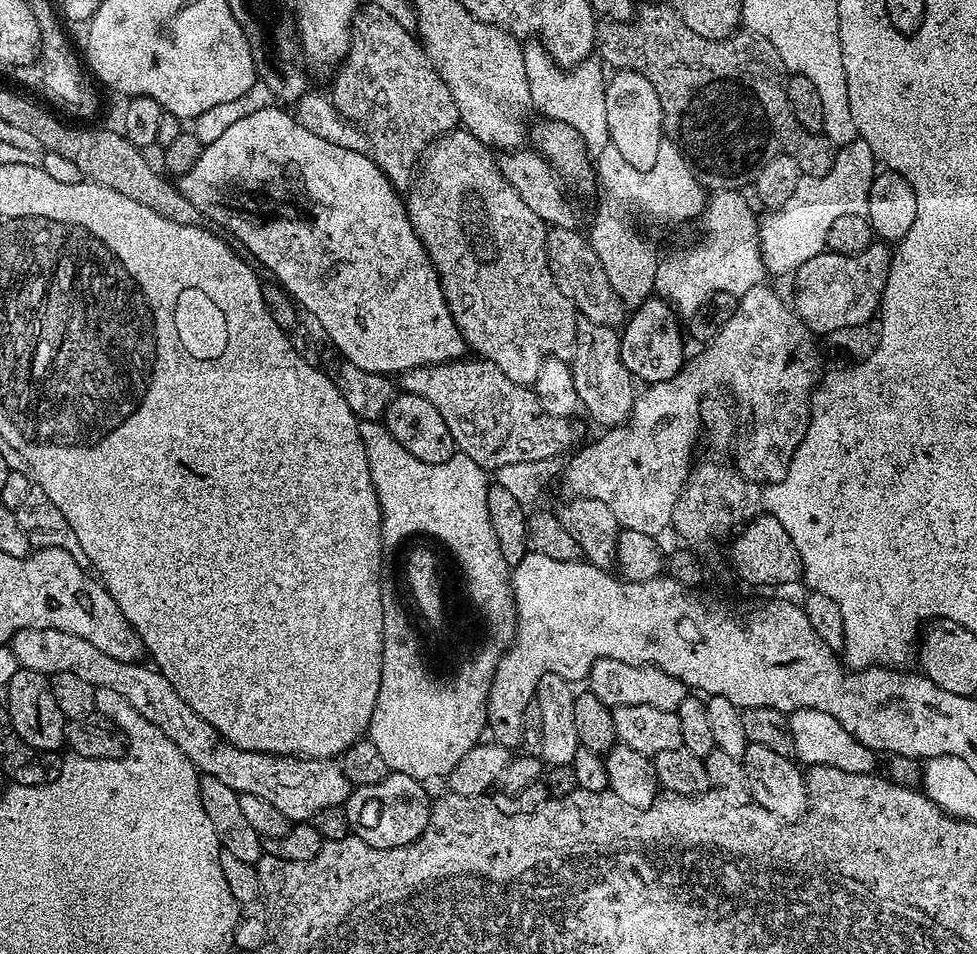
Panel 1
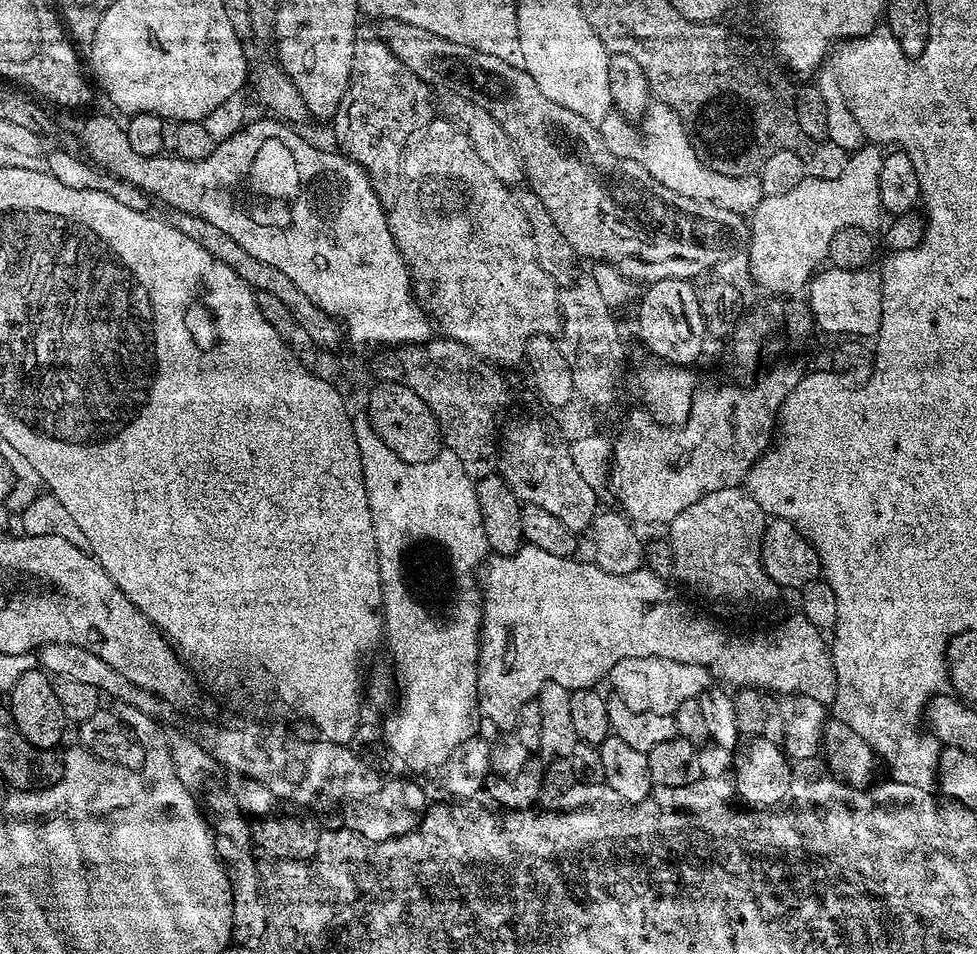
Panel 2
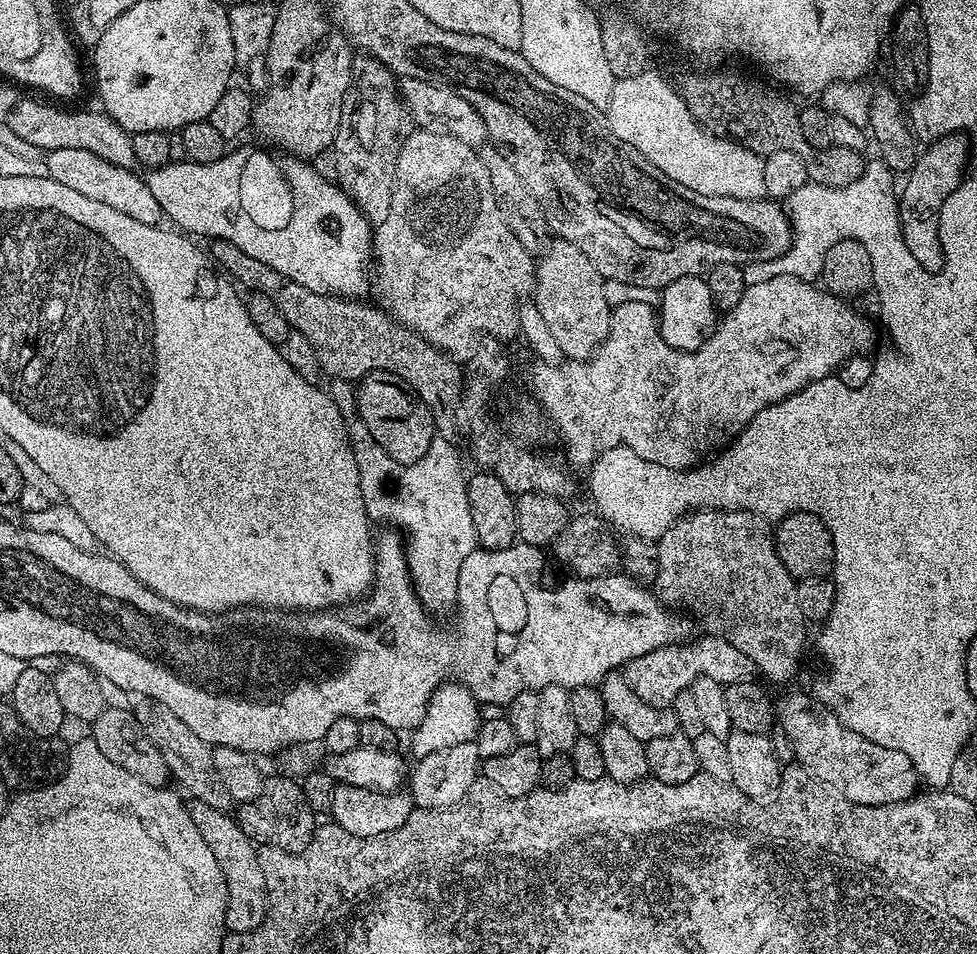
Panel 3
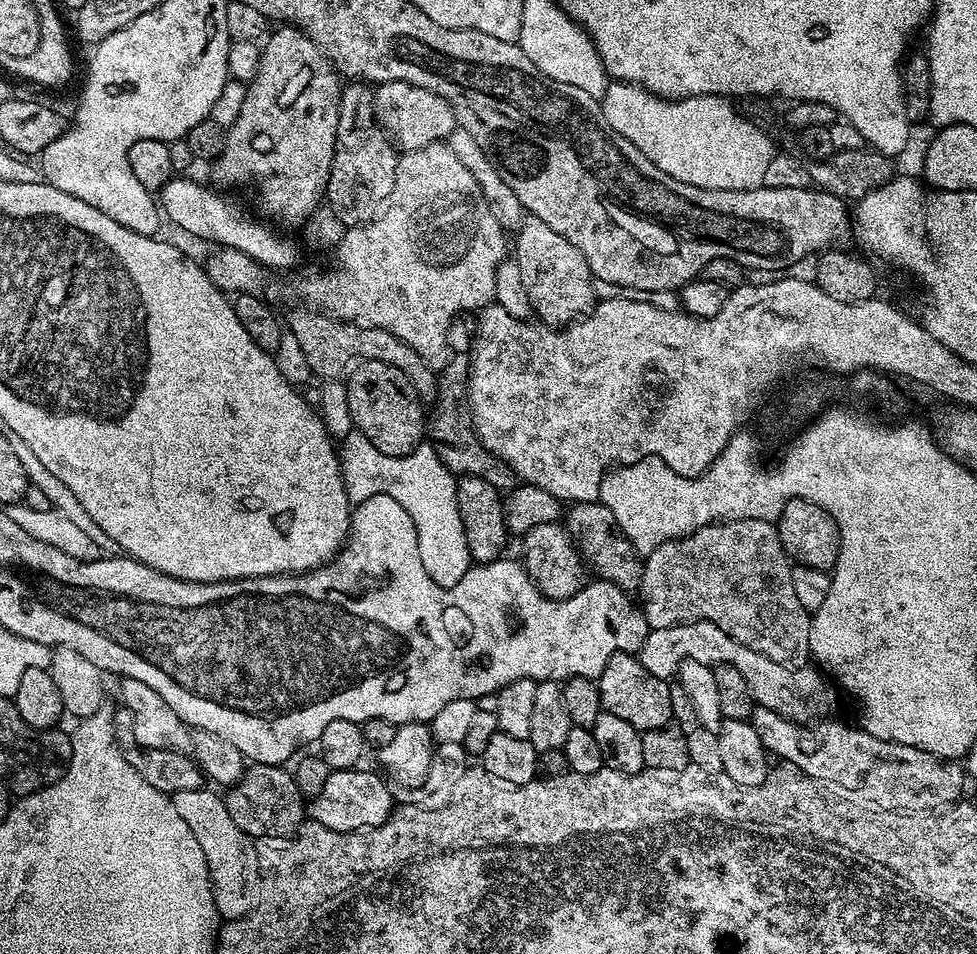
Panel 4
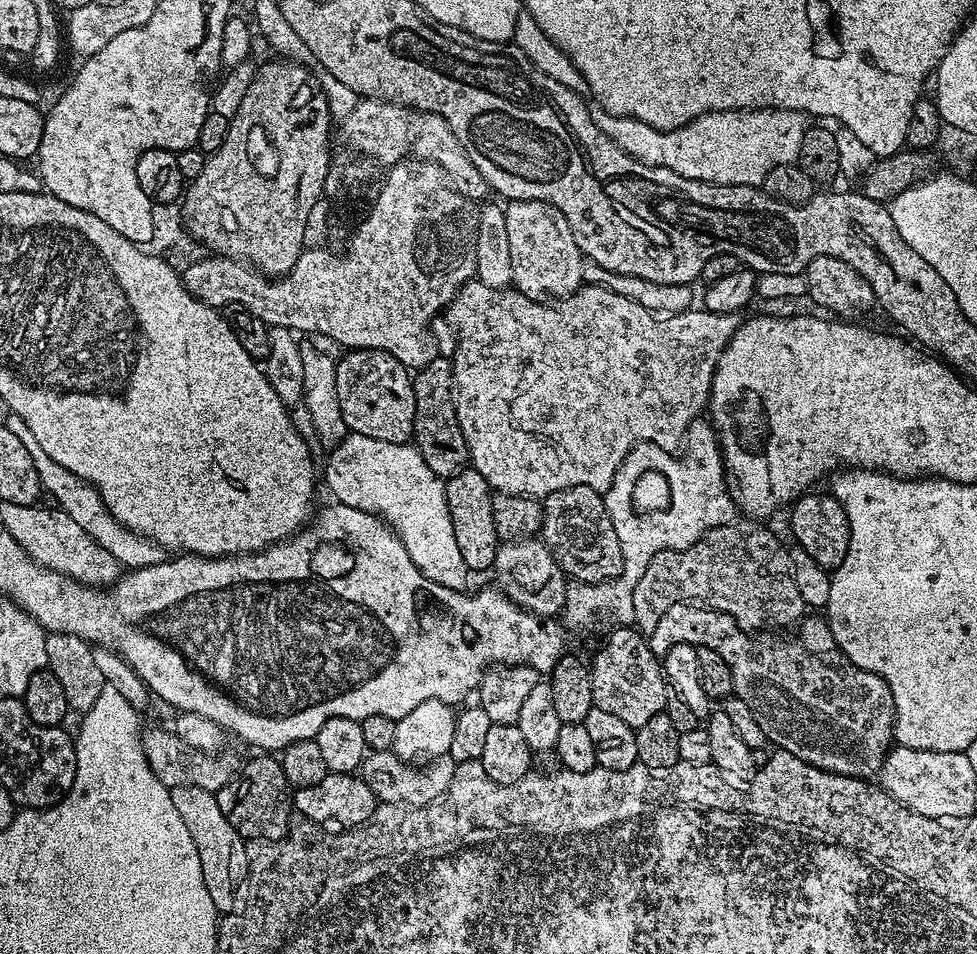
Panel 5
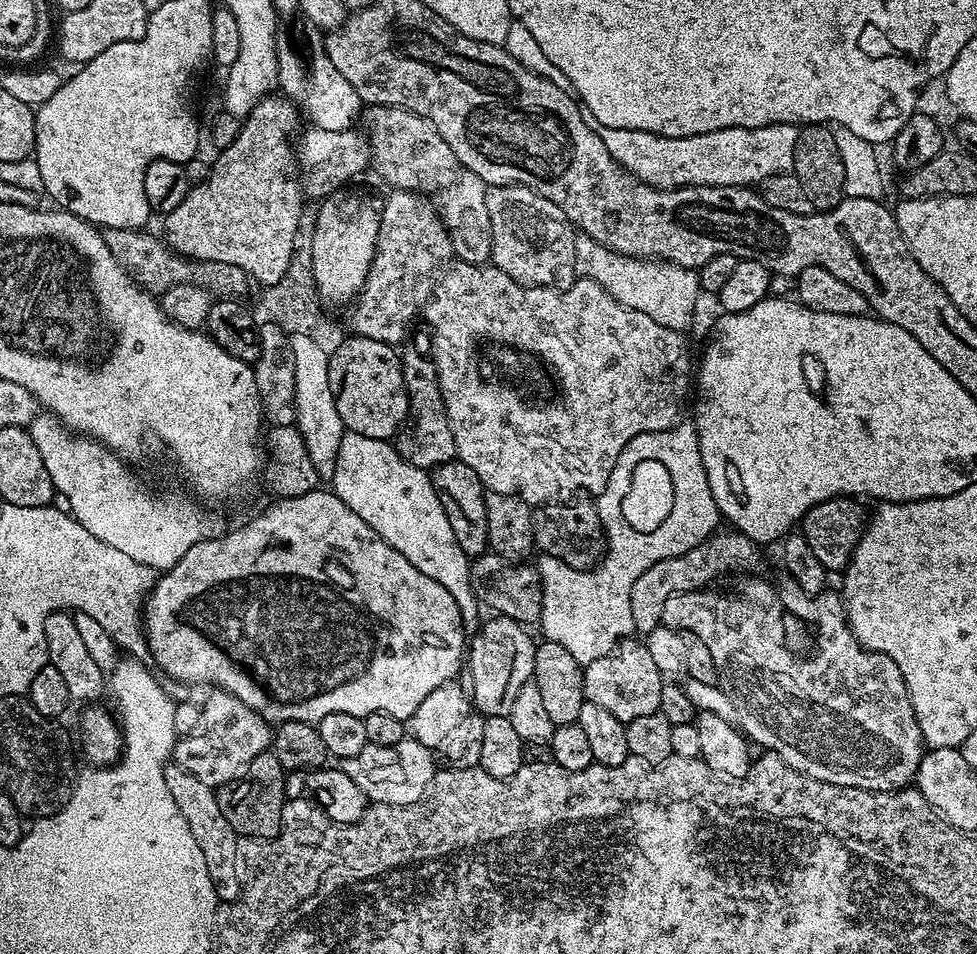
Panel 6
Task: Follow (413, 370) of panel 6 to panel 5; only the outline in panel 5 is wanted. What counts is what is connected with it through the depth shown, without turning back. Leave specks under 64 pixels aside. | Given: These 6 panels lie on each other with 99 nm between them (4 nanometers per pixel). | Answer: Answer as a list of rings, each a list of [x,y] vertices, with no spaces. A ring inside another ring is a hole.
[[[444,354],[436,355],[425,368],[419,369],[412,376],[412,389],[414,390],[414,402],[416,403],[412,440],[416,445],[416,449],[422,454],[422,458],[426,458],[426,466],[430,466],[430,470],[434,470],[434,474],[438,474],[442,478],[458,474],[469,463],[468,447],[462,438],[462,430],[458,426],[456,398],[455,395],[450,394],[453,388],[452,362]]]

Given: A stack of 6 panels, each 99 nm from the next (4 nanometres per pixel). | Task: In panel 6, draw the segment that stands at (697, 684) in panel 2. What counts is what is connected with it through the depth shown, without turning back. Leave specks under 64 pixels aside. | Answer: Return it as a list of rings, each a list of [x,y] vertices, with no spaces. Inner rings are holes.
[[[748,580],[741,586],[740,592],[734,593],[733,596],[727,596],[724,592],[708,592],[712,590],[683,592],[677,596],[672,596],[666,602],[666,606],[662,606],[660,619],[663,627],[685,628],[694,634],[698,634],[698,638],[702,638],[702,642],[706,642],[707,648],[710,649],[710,658],[714,658],[716,678],[720,688],[728,695],[730,702],[734,702],[734,710],[740,719],[738,727],[753,745],[761,744],[761,749],[777,752],[794,770],[805,772],[808,776],[818,778],[822,782],[861,788],[871,792],[895,792],[901,788],[909,787],[915,781],[916,771],[924,757],[926,745],[922,738],[922,730],[916,721],[914,706],[910,702],[910,694],[906,690],[902,670],[898,670],[894,658],[890,658],[881,652],[870,652],[856,641],[852,628],[848,625],[848,616],[844,613],[841,593],[839,591],[831,592],[831,590],[825,590],[819,596],[812,596],[812,616],[816,616],[816,620],[820,620],[820,653],[816,654],[811,663],[800,664],[800,661],[792,660],[787,653],[783,653],[779,623],[775,622],[776,608],[772,608],[772,591],[776,587],[777,585],[773,581]]]

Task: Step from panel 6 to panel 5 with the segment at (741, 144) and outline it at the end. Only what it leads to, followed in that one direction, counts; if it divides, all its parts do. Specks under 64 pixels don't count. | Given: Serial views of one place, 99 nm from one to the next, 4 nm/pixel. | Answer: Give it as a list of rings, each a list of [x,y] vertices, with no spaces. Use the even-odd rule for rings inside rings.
[[[592,108],[592,117],[626,154],[655,168],[674,170],[682,178],[711,184],[763,185],[766,174],[779,164],[795,164],[802,150],[802,138],[810,127],[810,117],[798,110],[753,108],[742,112],[707,112],[695,116],[686,126],[663,132],[646,126],[632,116],[615,116],[604,108]]]

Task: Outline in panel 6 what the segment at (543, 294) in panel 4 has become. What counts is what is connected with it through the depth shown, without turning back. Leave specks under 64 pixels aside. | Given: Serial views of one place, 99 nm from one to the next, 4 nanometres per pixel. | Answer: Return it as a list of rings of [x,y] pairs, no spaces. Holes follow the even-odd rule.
[[[502,184],[488,188],[486,198],[486,210],[490,214],[490,226],[492,227],[492,259],[491,263],[500,268],[514,282],[530,288],[568,288],[578,278],[576,263],[574,262],[574,242],[576,241],[577,229],[550,202],[550,198],[542,198],[532,188],[521,184]]]

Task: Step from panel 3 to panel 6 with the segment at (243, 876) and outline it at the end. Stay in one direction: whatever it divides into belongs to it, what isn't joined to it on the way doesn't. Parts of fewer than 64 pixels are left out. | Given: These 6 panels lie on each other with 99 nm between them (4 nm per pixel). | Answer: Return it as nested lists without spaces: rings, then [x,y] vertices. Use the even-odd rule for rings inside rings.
[[[174,762],[169,763],[164,769],[166,774],[166,787],[174,797],[178,810],[182,810],[182,818],[186,818],[186,826],[190,826],[190,834],[194,834],[194,842],[202,849],[202,858],[206,858],[206,870],[216,887],[216,898],[220,902],[231,902],[239,896],[238,868],[235,865],[235,856],[238,849],[238,837],[233,831],[229,831],[230,822],[222,814],[218,807],[218,798],[215,791],[194,778],[194,774],[186,774]]]

